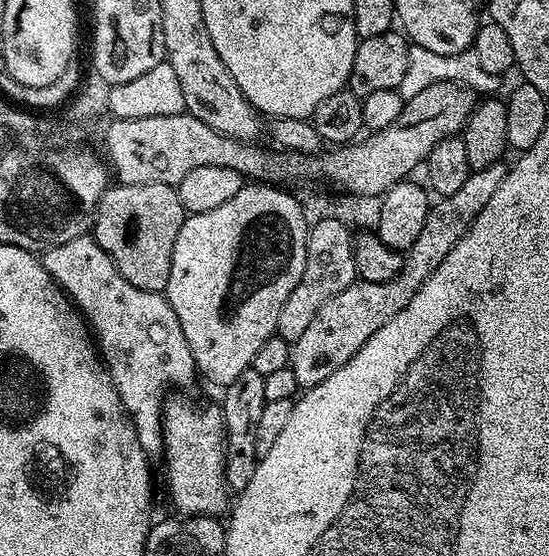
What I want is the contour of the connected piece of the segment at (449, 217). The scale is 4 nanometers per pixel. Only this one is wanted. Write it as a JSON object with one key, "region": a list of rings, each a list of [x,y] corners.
{"region":[[[501,161],[488,168],[471,170],[468,180],[464,180],[464,185],[457,192],[452,192],[452,196],[447,198],[439,197],[438,203],[435,201],[429,207],[423,231],[409,250],[405,251],[402,270],[395,278],[387,282],[355,280],[348,288],[344,288],[344,292],[332,296],[332,300],[328,300],[328,304],[324,304],[320,312],[316,312],[312,324],[308,324],[308,329],[304,336],[300,336],[300,340],[292,343],[290,351],[289,367],[292,372],[296,372],[299,387],[309,388],[328,380],[328,376],[348,364],[348,360],[352,360],[352,356],[356,356],[356,352],[360,352],[366,341],[384,324],[388,324],[388,320],[392,320],[396,312],[408,308],[408,300],[412,300],[412,296],[420,292],[420,284],[424,284],[428,276],[432,276],[432,272],[440,268],[440,260],[444,260],[444,256],[452,252],[454,245],[476,220],[476,216],[480,216],[484,204],[492,200],[507,169],[507,163]]]}

